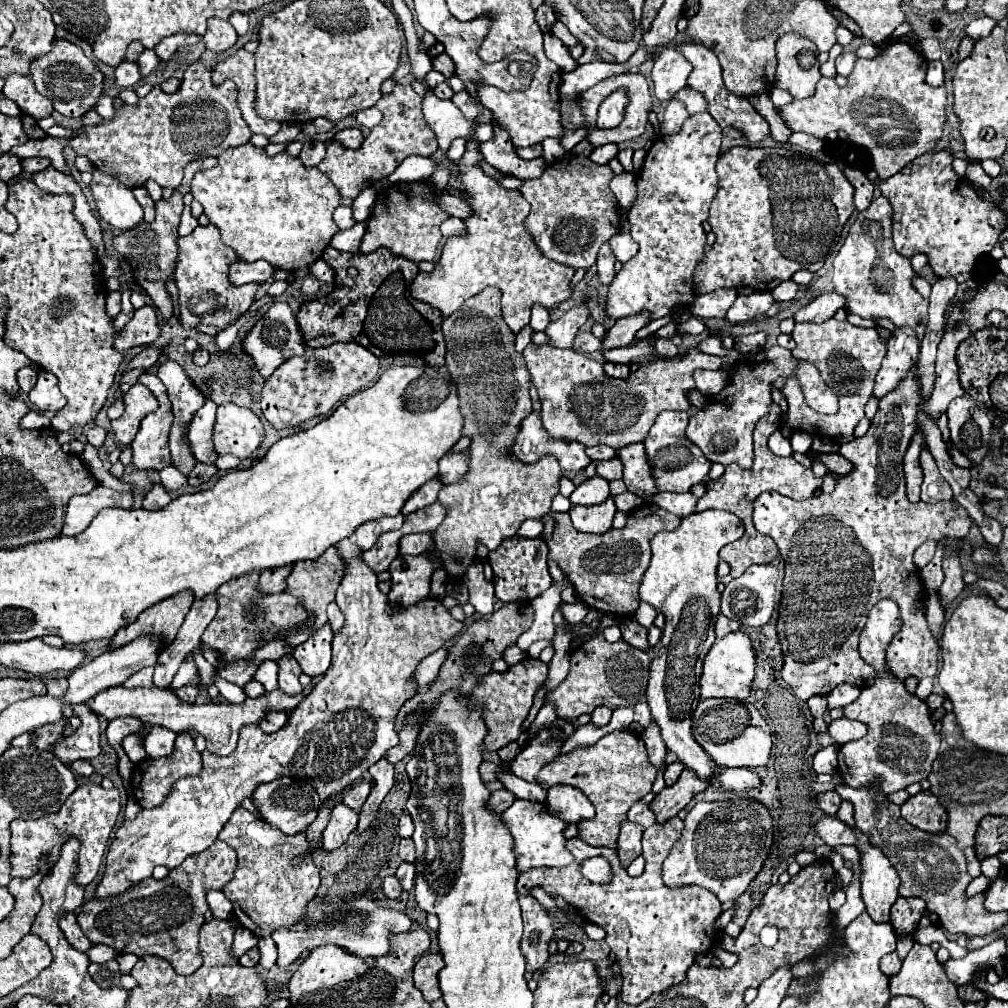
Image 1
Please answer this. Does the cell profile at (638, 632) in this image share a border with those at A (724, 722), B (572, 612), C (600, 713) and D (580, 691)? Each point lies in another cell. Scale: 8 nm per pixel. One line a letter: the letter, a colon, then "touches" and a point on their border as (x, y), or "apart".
A: apart
B: apart
C: apart
D: touches (634, 646)

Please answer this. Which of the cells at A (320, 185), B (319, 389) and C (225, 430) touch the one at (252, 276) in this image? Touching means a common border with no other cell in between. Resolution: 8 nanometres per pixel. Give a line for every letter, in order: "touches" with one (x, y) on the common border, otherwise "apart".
A: touches (258, 260)
B: apart
C: apart

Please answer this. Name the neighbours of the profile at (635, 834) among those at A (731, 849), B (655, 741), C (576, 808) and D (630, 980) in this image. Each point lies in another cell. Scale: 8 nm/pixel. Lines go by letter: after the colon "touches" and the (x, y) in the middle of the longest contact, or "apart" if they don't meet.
A: apart
B: apart
C: apart
D: touches (619, 859)

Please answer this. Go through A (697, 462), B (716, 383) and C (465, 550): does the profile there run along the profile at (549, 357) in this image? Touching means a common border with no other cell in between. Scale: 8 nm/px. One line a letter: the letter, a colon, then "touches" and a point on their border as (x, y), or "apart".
A: touches (657, 416)
B: touches (694, 380)
C: touches (526, 367)

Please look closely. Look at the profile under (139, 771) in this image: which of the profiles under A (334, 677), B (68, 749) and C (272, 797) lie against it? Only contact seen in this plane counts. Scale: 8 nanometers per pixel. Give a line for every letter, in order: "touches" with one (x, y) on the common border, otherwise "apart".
A: touches (175, 781)
B: apart
C: apart

